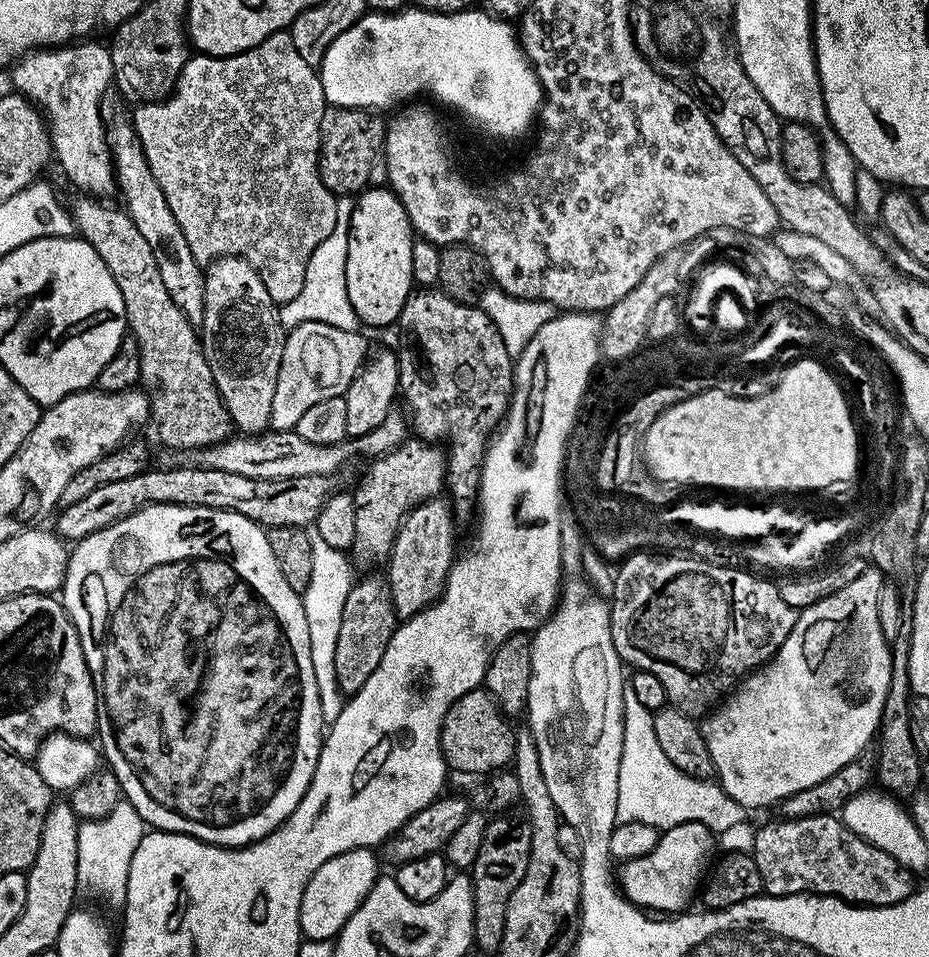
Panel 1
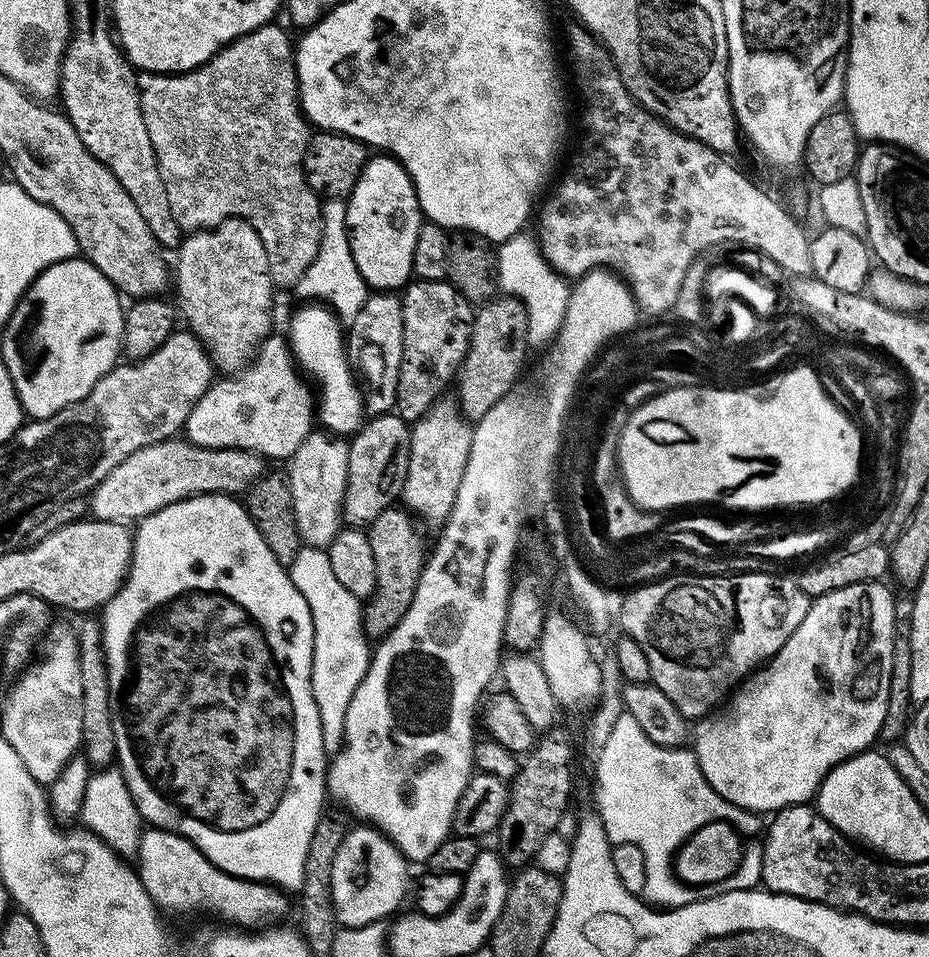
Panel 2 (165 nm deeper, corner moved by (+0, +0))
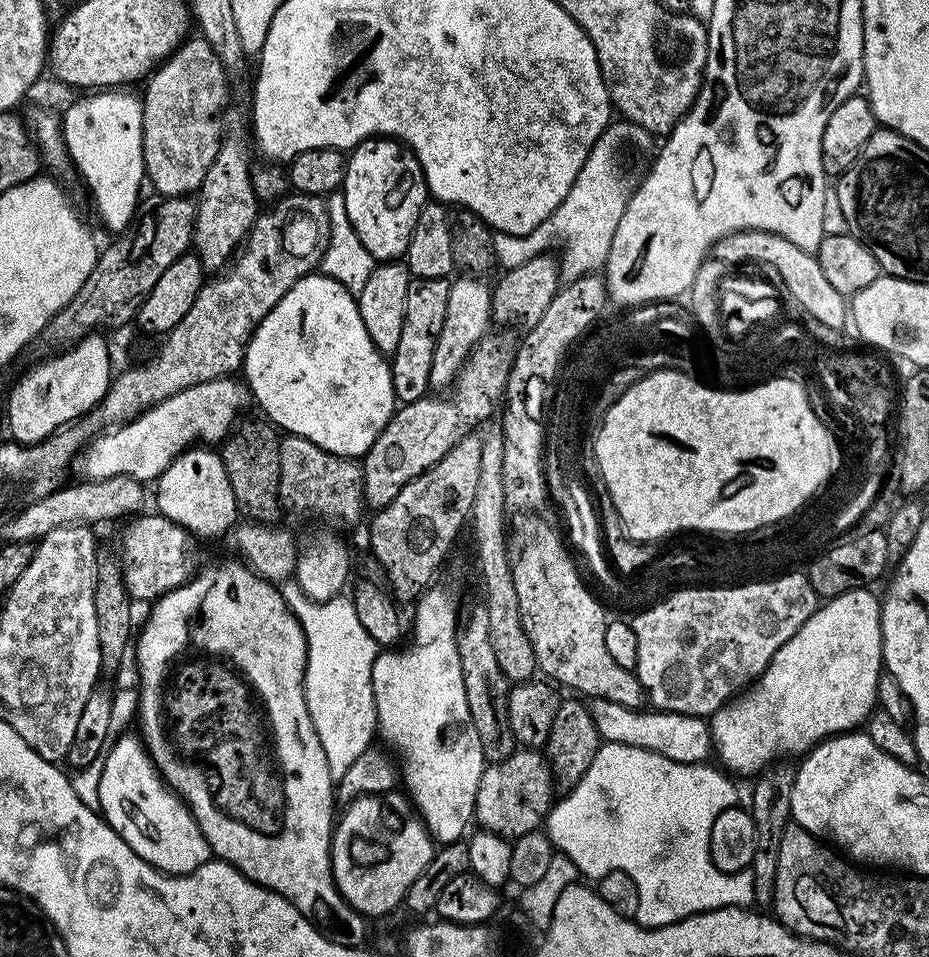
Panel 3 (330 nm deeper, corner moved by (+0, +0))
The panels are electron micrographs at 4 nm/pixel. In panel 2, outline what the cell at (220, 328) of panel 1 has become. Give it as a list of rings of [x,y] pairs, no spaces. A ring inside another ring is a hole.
[[[223,220],[213,228],[185,235],[174,260],[174,292],[187,331],[199,338],[217,369],[239,374],[255,360],[272,328],[270,262],[258,230],[245,220]]]

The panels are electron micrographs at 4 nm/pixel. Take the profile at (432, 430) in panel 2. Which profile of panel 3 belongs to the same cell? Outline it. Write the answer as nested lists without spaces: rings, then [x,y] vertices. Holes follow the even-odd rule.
[[[464,274],[459,278],[461,280],[453,279],[448,286],[446,318],[442,318],[442,330],[438,330],[438,342],[434,346],[434,359],[430,361],[430,382],[428,387],[432,390],[448,390],[455,385],[458,374],[464,369],[464,363],[468,361],[468,355],[472,353],[476,343],[490,331],[490,325],[493,323],[492,288],[489,285],[484,285],[485,281],[483,279],[471,274]]]

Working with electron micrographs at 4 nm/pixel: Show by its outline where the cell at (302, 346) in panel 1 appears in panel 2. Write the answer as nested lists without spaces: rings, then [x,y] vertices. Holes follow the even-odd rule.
[[[269,335],[260,345],[260,351],[256,353],[255,360],[251,361],[247,370],[220,378],[224,380],[217,379],[206,390],[206,394],[202,394],[184,427],[185,437],[192,444],[207,448],[241,448],[256,452],[269,461],[283,461],[292,456],[298,446],[302,446],[302,438],[306,438],[314,428],[314,392],[309,381],[302,375],[287,339],[283,335],[276,335]]]

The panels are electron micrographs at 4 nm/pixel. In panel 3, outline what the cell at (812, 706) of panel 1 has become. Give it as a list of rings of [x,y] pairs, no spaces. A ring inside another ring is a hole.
[[[855,588],[841,596],[833,596],[825,599],[816,609],[809,620],[774,654],[774,658],[768,663],[768,669],[759,676],[757,680],[752,681],[747,688],[739,694],[732,697],[727,704],[723,704],[713,716],[710,717],[710,727],[712,729],[712,742],[715,755],[720,755],[719,763],[723,765],[729,773],[737,772],[740,776],[755,777],[764,771],[769,764],[779,761],[781,758],[792,758],[788,756],[799,757],[801,754],[807,754],[812,751],[816,745],[821,744],[823,740],[829,739],[833,734],[843,734],[859,729],[867,721],[877,707],[876,687],[878,686],[879,676],[882,673],[882,604],[868,588]]]

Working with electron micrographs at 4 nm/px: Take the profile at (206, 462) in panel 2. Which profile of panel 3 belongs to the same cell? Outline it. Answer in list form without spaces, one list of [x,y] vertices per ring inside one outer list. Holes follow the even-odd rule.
[[[115,476],[114,478],[79,481],[72,486],[63,485],[39,499],[22,511],[16,513],[3,525],[4,538],[9,542],[37,541],[50,530],[59,528],[63,524],[95,524],[104,520],[112,520],[122,514],[133,515],[144,502],[145,485],[129,476]]]

